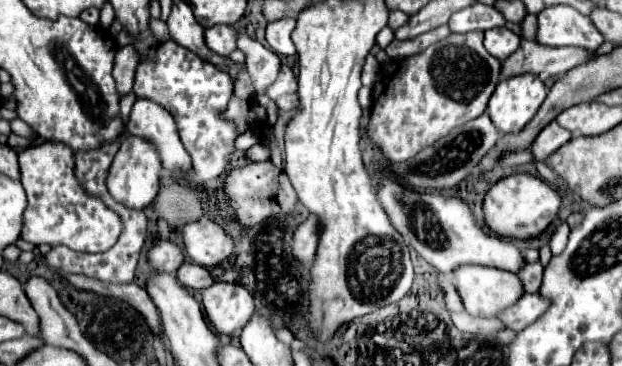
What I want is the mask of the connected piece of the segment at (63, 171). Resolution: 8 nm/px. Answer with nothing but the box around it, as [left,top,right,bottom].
[19,143,121,253]

